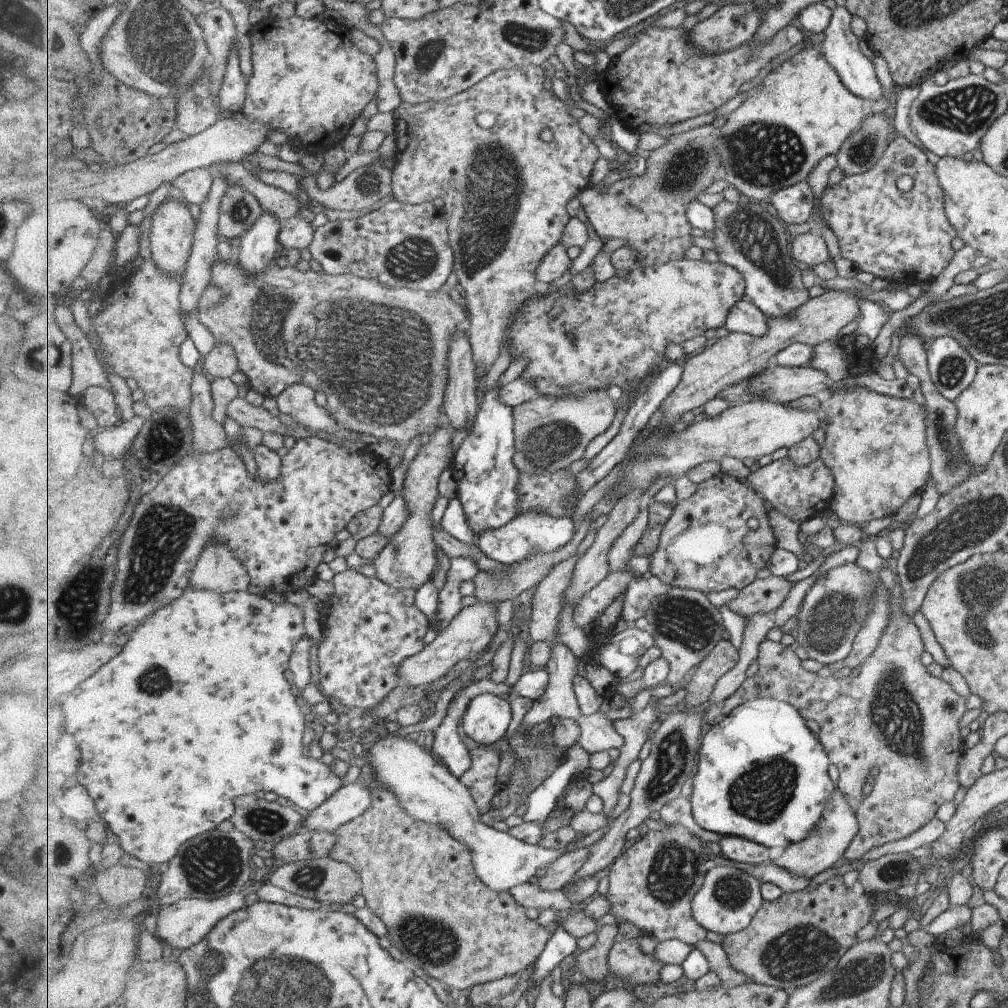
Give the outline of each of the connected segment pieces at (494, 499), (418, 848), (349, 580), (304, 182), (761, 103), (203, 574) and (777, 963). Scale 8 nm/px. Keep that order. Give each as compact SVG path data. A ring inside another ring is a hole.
M497 382L493 390L484 397L472 432L459 448L453 464L459 486L458 498L464 505L470 526L476 536L489 530L505 527L523 512L521 472L515 463L516 407L507 405L501 400L501 390L506 386L499 386Z
M374 786L371 788L373 795L372 806L364 811L358 818L352 822L346 823L335 832L337 836L336 846L331 850L330 856L334 857L343 863L351 864L362 876L364 883L364 894L368 898L368 906L374 914L378 914L382 920L387 924L389 930L389 938L400 948L408 960L416 960L420 968L426 968L426 972L430 972L434 978L440 980L450 989L453 987L463 989L474 989L476 985L481 985L485 982L496 980L497 978L504 978L505 976L514 976L521 974L530 968L534 962L538 962L543 952L547 949L548 942L555 933L554 928L550 926L542 926L540 922L530 920L526 916L526 909L516 902L516 898L510 894L510 891L500 892L490 888L476 872L472 851L468 845L453 837L448 831L436 825L429 825L417 818L414 818L403 806L400 804L398 797L390 789L378 788Z
M350 568L338 573L332 580L335 593L326 604L323 623L326 637L319 649L320 684L335 707L358 714L365 708L374 708L396 687L400 686L401 664L425 650L427 636L432 629L430 617L417 605L418 589L397 589L378 577Z
M376 163L375 165L360 167L349 174L341 183L334 184L329 189L320 189L315 175L312 174L300 178L300 187L304 190L305 195L321 203L325 209L368 210L374 204L380 204L380 200L384 200L384 198L389 201L390 197L394 195L394 174L395 168Z
M806 48L799 51L790 59L784 61L781 65L778 65L775 69L770 69L763 76L763 88L759 95L754 95L752 98L743 103L740 108L734 111L727 117L725 125L721 128L719 134L720 137L724 136L724 142L722 142L719 148L719 155L723 162L723 168L725 170L725 178L746 198L756 199L760 202L769 202L773 194L776 191L784 190L788 187L793 187L795 184L804 182L809 175L810 170L818 164L825 156L831 154L837 154L838 149L842 146L842 143L852 132L858 130L860 123L864 120L864 112L862 112L862 104L864 99L852 92L844 81L839 76L837 70L830 64L830 60L823 55L822 51L817 51L813 48Z
M210 539L200 556L189 586L219 593L250 591L246 563L220 539Z
M837 876L812 892L784 893L778 900L766 901L745 931L726 936L724 948L730 963L754 982L793 993L832 971L846 952L859 943L858 932L873 917L870 907L880 905L871 896L858 889L848 889L842 876Z

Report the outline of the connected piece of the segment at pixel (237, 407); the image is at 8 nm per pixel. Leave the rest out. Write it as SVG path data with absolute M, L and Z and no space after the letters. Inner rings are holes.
M238 397L229 405L227 415L242 427L254 427L264 432L279 432L284 436L292 436L292 430L272 415L266 406L256 407L245 398Z

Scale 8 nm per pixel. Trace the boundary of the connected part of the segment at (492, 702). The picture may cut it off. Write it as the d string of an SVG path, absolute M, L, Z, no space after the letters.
M494 693L475 698L463 722L465 732L480 745L498 746L514 720L511 702Z

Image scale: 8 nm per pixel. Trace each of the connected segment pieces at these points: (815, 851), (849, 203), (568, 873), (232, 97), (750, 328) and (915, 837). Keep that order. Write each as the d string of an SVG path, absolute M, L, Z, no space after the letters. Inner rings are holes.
M839 791L833 797L829 806L825 808L823 818L817 825L815 832L802 843L794 843L792 847L788 847L774 862L798 876L811 879L816 874L820 874L822 870L826 870L826 868L830 868L830 866L834 866L840 861L844 850L847 850L849 844L856 838L856 830L858 830L859 826L846 797Z
M897 135L878 153L868 171L859 175L844 175L838 184L826 186L821 192L818 206L824 224L838 238L841 256L850 260L856 269L870 272L876 277L892 283L928 283L954 258L956 251L952 249L952 239L957 236L957 232L945 211L945 196L935 165L916 144L902 135ZM903 174L910 175L914 180L914 186L907 192L896 187L896 179Z
M591 846L562 855L549 866L547 873L536 882L541 889L548 890L548 892L564 890L569 883L575 880L578 872L586 866L589 861L590 849Z
M233 47L220 89L221 106L230 113L242 114L247 101L249 82L240 68L240 50Z
M744 298L730 313L725 331L761 337L769 331L769 328L769 316L756 303Z
M932 818L928 824L925 824L922 828L916 830L908 836L908 838L900 838L900 840L892 840L892 842L886 842L878 848L872 848L870 852L866 852L861 859L867 863L871 860L876 860L879 857L890 853L911 853L919 846L929 845L942 835L946 829L946 823L936 818Z

